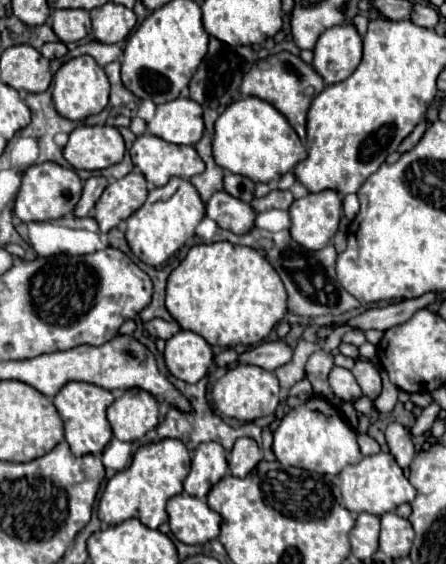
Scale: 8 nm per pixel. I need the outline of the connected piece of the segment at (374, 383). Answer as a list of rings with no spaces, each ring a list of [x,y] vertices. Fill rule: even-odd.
[[[357,360],[351,372],[353,372],[357,384],[361,386],[363,394],[365,394],[367,398],[375,400],[375,398],[381,394],[381,376],[379,376],[379,372],[375,370],[375,366],[371,366],[371,364],[365,362],[365,360]]]

